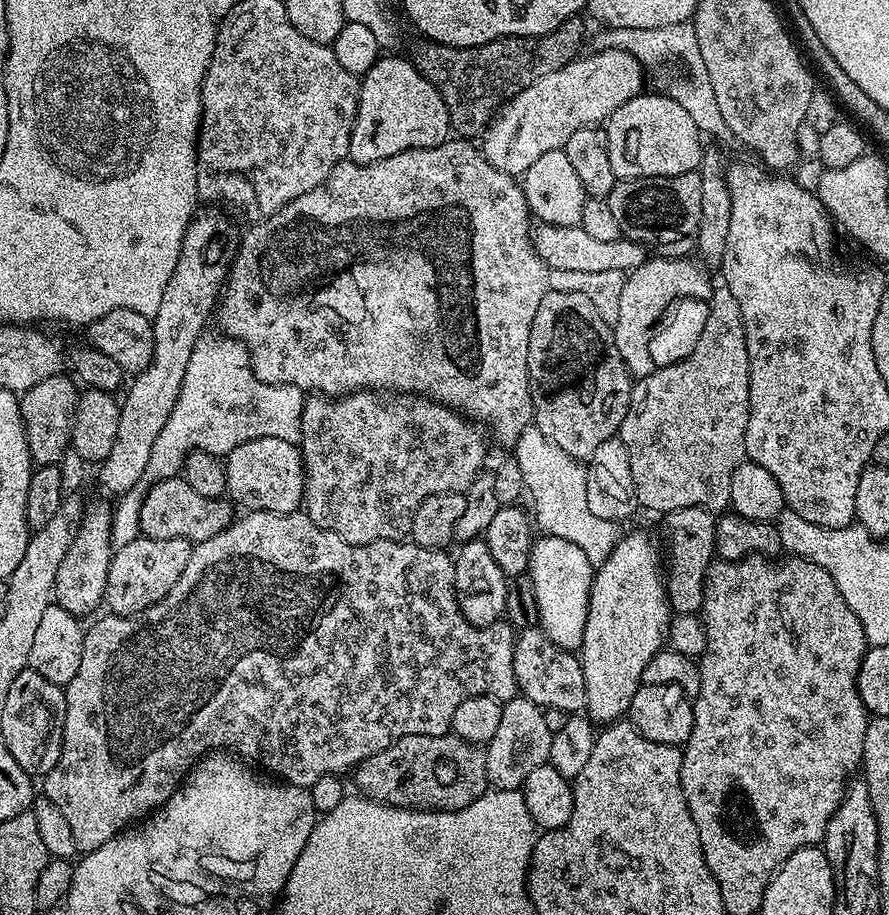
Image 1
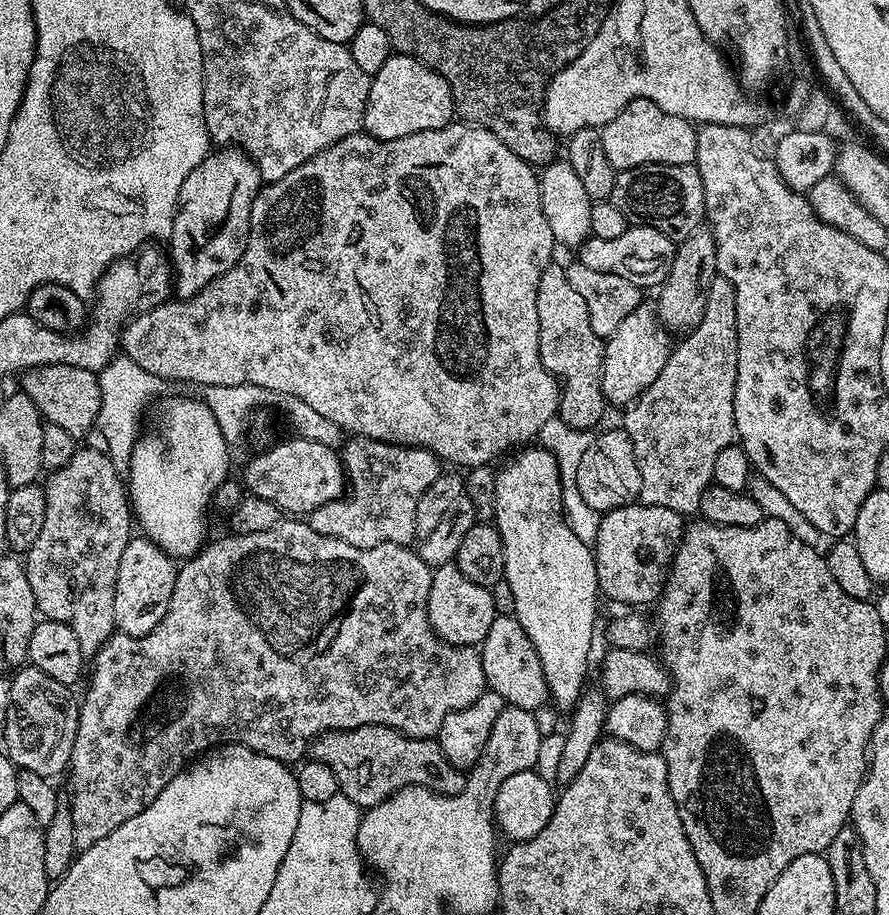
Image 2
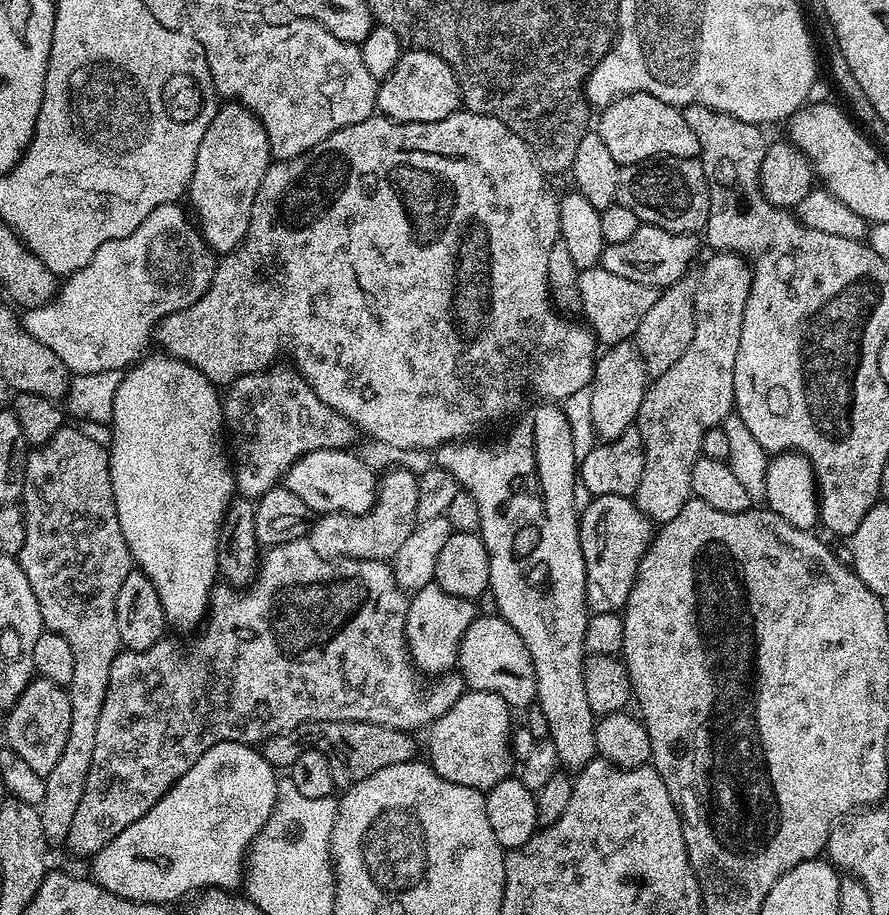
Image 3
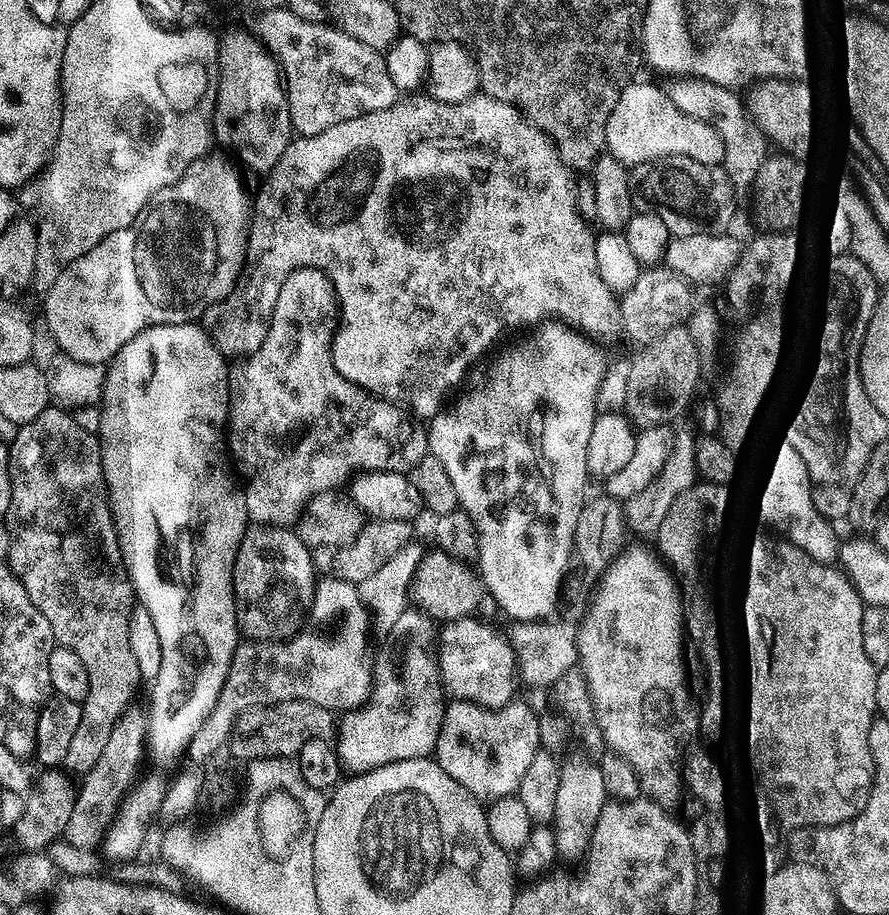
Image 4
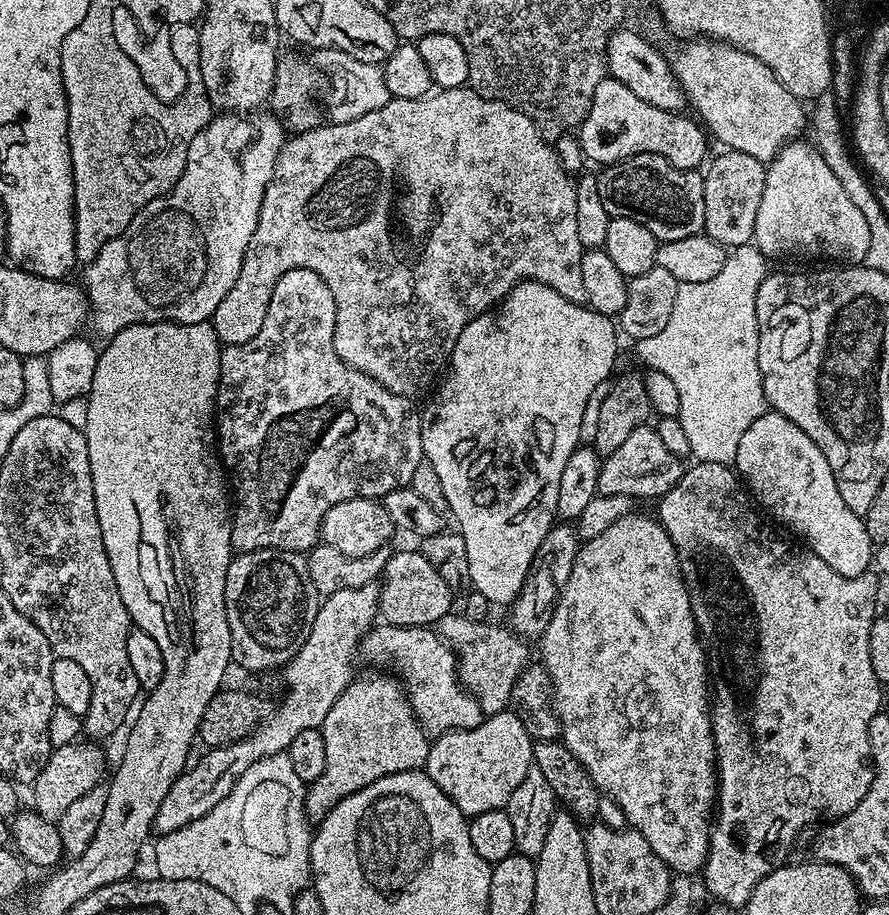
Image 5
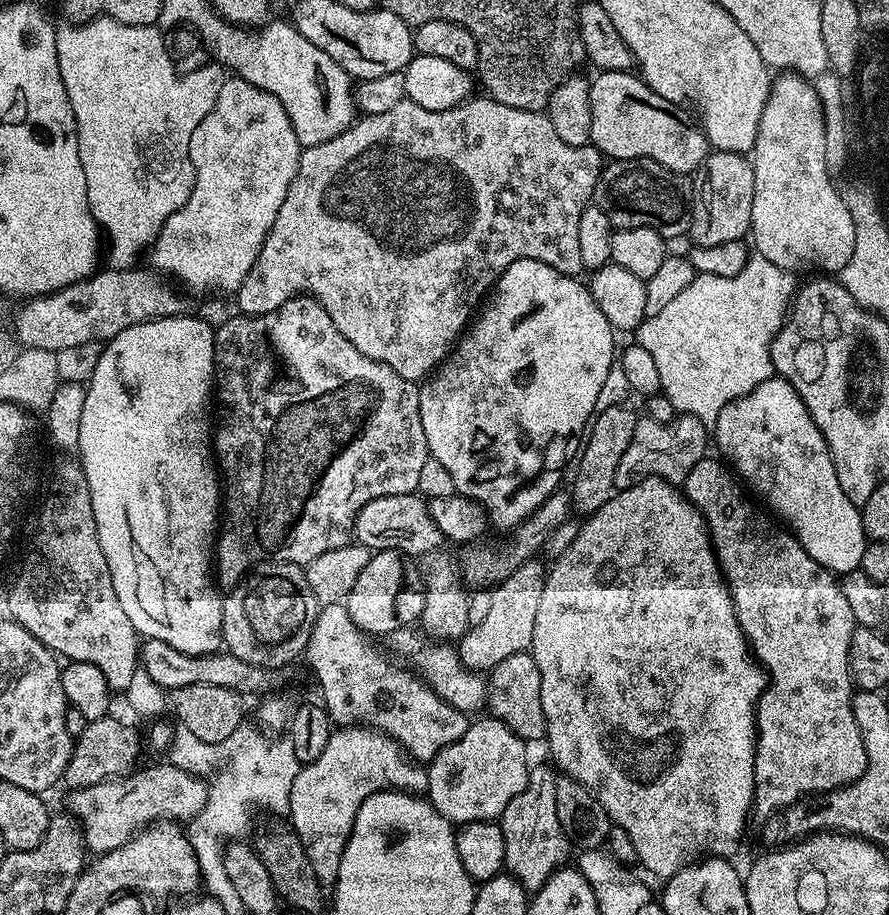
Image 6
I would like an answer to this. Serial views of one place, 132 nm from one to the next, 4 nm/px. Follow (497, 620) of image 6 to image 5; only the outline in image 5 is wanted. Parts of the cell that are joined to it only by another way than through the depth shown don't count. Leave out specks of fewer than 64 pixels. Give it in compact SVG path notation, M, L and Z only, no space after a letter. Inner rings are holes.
M568 522L553 524L546 538L542 538L542 546L538 546L538 554L530 566L524 589L516 595L510 605L512 611L510 628L519 637L532 642L539 641L543 637L546 626L550 626L550 618L556 608L556 600L560 597L560 590L564 587L566 578L570 578L570 570L576 555L580 552L581 543L575 527Z

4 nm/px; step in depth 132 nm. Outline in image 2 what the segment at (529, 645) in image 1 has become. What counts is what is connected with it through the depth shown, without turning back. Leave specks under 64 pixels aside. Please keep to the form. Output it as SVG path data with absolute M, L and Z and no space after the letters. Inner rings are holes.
M497 615L494 626L490 626L490 634L486 634L478 651L488 688L497 692L504 699L505 705L534 712L536 708L549 703L546 674L542 672L538 650L534 650L534 642L530 642L526 630L522 630L515 615Z

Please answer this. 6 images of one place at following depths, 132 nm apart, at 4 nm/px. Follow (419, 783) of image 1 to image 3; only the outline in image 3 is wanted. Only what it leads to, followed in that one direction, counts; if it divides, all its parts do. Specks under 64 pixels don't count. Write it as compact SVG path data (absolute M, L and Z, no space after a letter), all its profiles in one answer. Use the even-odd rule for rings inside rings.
M318 720L300 724L294 731L283 736L271 736L269 740L264 741L262 751L264 757L277 770L287 769L305 748L315 747L319 752L327 752L330 774L334 774L337 789L347 790L353 784L370 778L370 774L378 774L378 770L386 770L386 766L415 761L418 756L416 738L415 735L377 724L353 720Z

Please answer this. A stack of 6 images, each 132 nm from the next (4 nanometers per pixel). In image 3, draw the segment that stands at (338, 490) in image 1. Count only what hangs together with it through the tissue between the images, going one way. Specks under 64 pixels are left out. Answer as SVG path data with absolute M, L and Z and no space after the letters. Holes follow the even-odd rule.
M389 468L379 477L376 505L369 512L355 516L345 512L326 512L311 525L306 539L322 558L327 560L391 561L398 554L398 546L410 538L418 523L418 476L406 468Z

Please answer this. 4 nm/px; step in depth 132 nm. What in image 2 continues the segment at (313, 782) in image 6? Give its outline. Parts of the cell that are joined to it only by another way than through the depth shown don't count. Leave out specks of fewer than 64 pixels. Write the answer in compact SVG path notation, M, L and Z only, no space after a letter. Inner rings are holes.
M454 562L433 571L428 617L430 626L440 639L463 648L479 646L483 644L486 634L490 634L490 626L494 626L497 615L491 588L483 588L478 586L478 582L470 582L470 578L466 578L466 574L462 574L462 570L458 570Z

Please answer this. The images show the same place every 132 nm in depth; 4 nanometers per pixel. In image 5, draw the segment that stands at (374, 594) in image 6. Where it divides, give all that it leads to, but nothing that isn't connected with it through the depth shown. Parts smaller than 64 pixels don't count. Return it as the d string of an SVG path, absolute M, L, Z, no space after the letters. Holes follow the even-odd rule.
M419 550L413 552L395 552L389 555L384 574L378 581L380 599L378 601L378 612L383 623L394 624L398 628L419 628L421 626L434 626L444 615L451 613L452 596L454 589L444 580L442 574L423 556Z

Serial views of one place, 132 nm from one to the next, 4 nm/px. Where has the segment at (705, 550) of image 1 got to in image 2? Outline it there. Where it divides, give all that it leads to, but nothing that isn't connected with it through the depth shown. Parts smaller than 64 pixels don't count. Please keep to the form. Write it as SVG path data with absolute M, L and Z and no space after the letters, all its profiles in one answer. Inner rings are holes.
M627 504L605 513L594 545L597 589L630 608L655 603L664 590L665 570L684 537L685 517L674 510L648 504Z

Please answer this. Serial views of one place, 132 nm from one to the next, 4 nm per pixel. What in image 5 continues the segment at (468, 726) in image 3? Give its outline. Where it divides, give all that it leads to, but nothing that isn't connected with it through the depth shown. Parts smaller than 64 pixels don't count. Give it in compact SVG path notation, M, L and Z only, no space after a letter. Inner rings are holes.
M505 710L487 717L473 728L455 728L453 732L435 737L428 749L426 771L438 790L442 790L442 794L446 794L446 798L450 798L450 802L454 802L454 806L458 806L458 810L462 810L467 817L486 814L490 810L504 810L507 809L514 790L518 790L522 778L526 778L529 768L533 767L533 743L526 726L515 711Z

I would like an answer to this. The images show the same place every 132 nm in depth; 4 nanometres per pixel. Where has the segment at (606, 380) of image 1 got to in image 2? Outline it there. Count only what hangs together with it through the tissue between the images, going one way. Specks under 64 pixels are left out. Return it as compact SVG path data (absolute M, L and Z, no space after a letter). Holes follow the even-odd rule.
M549 262L542 270L542 278L538 278L538 326L540 327L540 361L542 366L557 377L562 385L560 390L560 410L558 413L559 419L565 420L570 426L582 428L585 430L595 429L595 424L604 416L604 408L606 409L606 401L602 394L602 386L600 379L602 378L602 362L604 361L604 340L598 334L594 334L594 329L590 326L590 313L586 310L586 302L582 299L578 290L574 290L574 286L570 286L570 278L566 271L565 265L557 262Z

